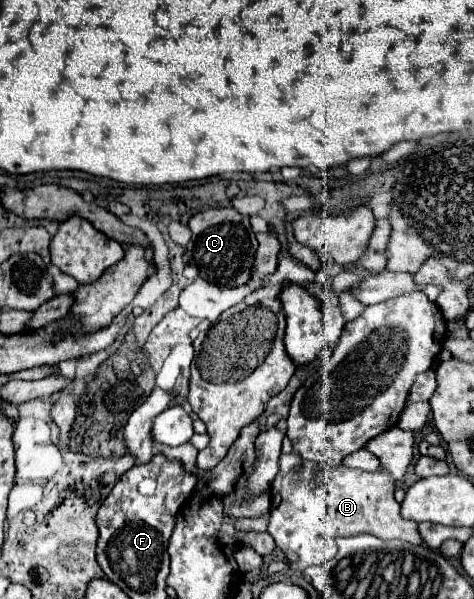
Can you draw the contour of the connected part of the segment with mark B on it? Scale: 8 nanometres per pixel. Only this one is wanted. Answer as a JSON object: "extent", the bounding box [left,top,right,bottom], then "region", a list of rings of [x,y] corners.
{"extent":[267,454,421,570],"region":[[[281,454],[279,474],[271,484],[271,518],[267,532],[275,538],[277,548],[297,554],[295,570],[323,564],[337,556],[337,536],[355,536],[369,532],[377,538],[399,538],[421,544],[419,524],[401,516],[401,504],[395,502],[395,480],[389,472],[363,472],[347,466],[327,468],[299,458],[299,454]]]}

